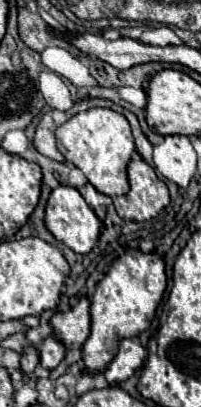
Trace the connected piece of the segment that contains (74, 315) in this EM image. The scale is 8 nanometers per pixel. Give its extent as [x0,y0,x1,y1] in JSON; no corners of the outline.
[49,298,91,344]

